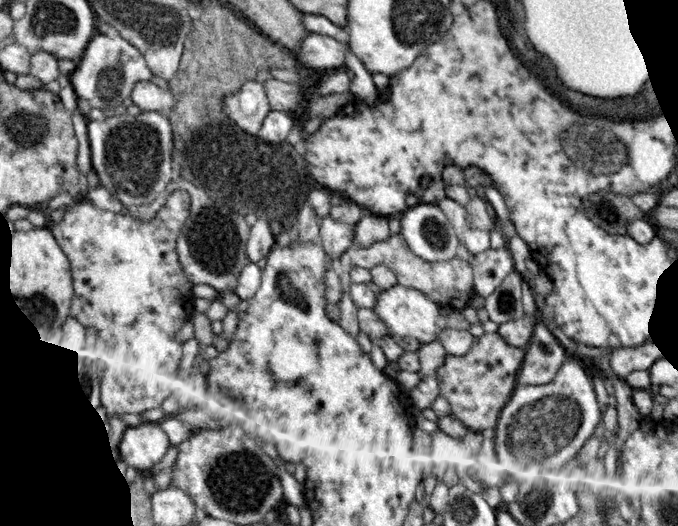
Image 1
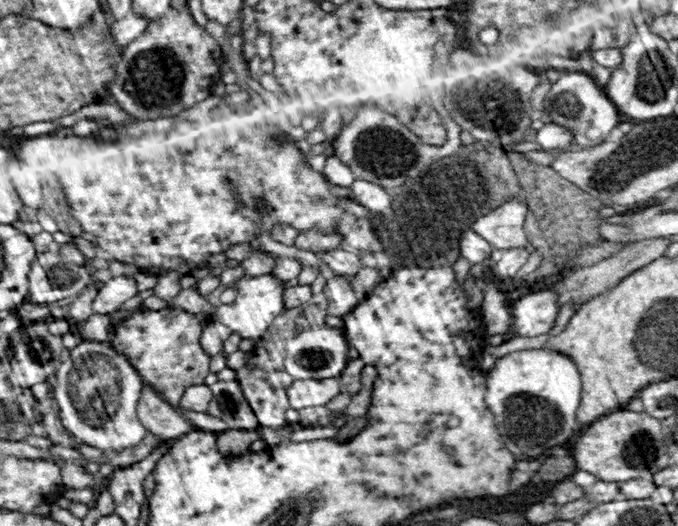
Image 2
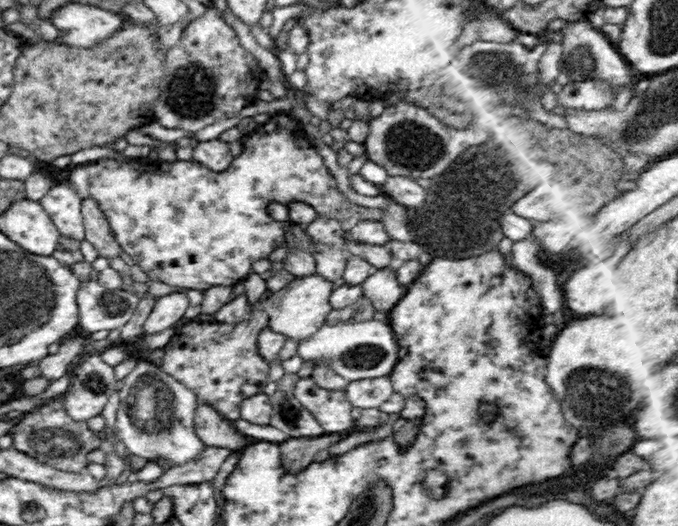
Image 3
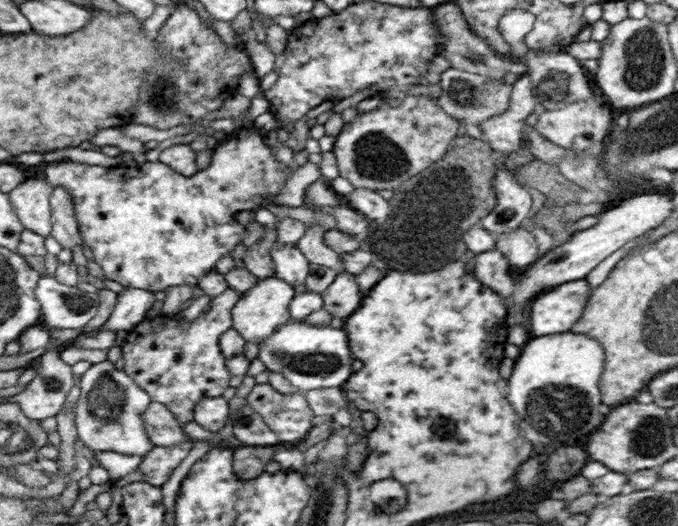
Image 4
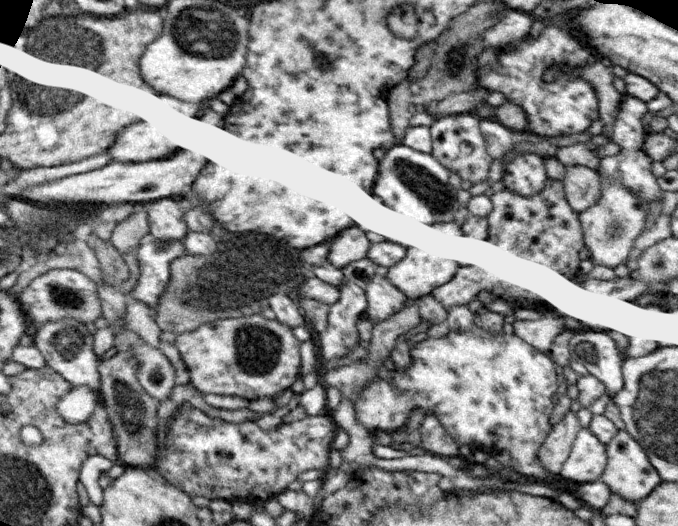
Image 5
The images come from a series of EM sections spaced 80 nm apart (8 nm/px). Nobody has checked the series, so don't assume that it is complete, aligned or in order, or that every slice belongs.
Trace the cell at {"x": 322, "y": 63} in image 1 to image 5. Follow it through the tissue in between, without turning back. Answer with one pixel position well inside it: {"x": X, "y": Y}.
{"x": 155, "y": 139}

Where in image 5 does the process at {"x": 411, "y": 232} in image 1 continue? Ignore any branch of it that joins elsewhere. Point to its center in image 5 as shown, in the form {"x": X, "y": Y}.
{"x": 415, "y": 185}

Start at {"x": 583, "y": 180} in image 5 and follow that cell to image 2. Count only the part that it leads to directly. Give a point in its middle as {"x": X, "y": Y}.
{"x": 158, "y": 415}

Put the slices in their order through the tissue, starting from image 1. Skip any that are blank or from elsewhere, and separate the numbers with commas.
1, 2, 3, 4, 5

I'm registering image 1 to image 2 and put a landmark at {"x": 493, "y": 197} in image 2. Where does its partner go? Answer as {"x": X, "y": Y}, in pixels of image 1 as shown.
{"x": 219, "y": 129}

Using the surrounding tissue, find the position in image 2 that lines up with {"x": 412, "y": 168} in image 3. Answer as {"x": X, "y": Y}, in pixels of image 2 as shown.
{"x": 377, "y": 175}

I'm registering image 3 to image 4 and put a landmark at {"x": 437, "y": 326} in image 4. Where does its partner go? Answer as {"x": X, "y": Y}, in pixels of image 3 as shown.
{"x": 475, "y": 312}

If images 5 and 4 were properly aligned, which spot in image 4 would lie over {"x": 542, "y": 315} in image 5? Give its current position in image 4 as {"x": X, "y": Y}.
{"x": 134, "y": 318}

